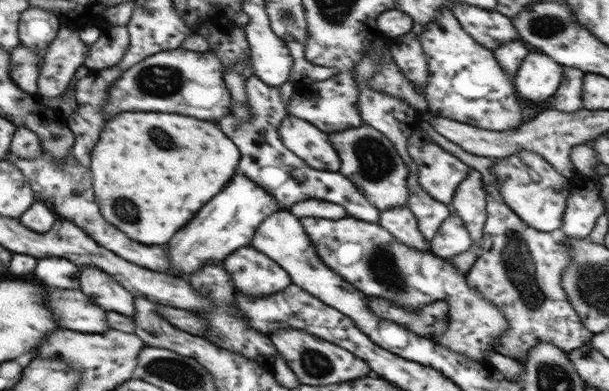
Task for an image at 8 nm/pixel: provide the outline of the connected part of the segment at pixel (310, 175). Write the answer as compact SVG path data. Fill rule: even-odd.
M252 75L245 83L245 92L251 117L250 123L238 123L232 113L218 121L222 125L222 131L238 145L238 149L242 153L240 171L244 175L250 177L270 195L273 195L282 210L290 211L295 203L314 198L342 205L350 217L377 223L381 211L374 207L348 178L339 171L312 169L282 143L278 129L280 123L288 115L288 111L280 100L278 87L270 87L259 77Z

